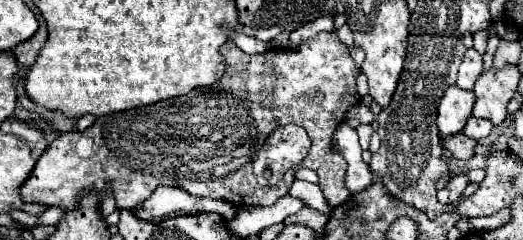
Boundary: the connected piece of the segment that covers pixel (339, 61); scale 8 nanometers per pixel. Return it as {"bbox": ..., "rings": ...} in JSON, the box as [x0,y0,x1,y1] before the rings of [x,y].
{"bbox":[20,31,360,209],"rings":[[[336,31],[320,33],[312,37],[312,41],[306,41],[296,49],[276,47],[260,55],[248,55],[240,51],[232,41],[226,41],[220,47],[220,53],[226,59],[226,73],[212,87],[192,89],[184,97],[166,99],[154,105],[102,115],[86,131],[60,133],[42,153],[36,167],[32,169],[32,175],[20,187],[20,197],[26,203],[40,203],[46,207],[54,205],[66,209],[76,207],[78,197],[84,189],[102,193],[106,189],[104,183],[112,181],[118,209],[138,207],[144,199],[152,195],[156,185],[176,185],[192,195],[224,199],[234,203],[236,207],[272,205],[276,199],[264,199],[264,187],[256,183],[256,177],[252,173],[254,151],[264,145],[264,139],[278,125],[296,123],[304,127],[308,131],[308,137],[312,139],[310,153],[300,165],[310,167],[318,173],[320,189],[334,207],[344,203],[350,197],[350,191],[344,185],[346,165],[344,159],[332,151],[332,135],[344,121],[344,113],[348,111],[348,107],[360,101],[360,93],[356,89],[356,77],[360,75],[360,67],[350,57],[348,47],[338,39]]]}

